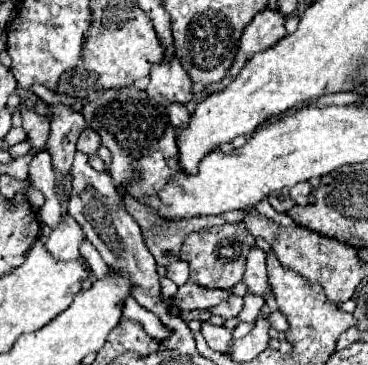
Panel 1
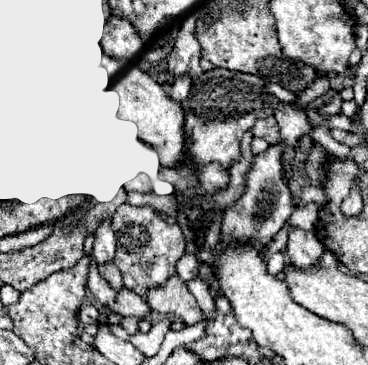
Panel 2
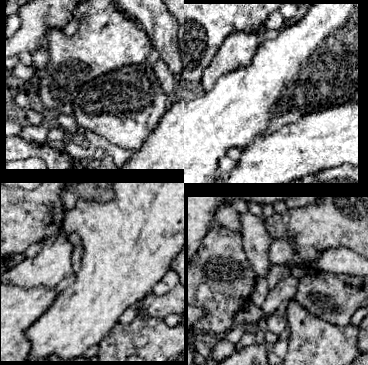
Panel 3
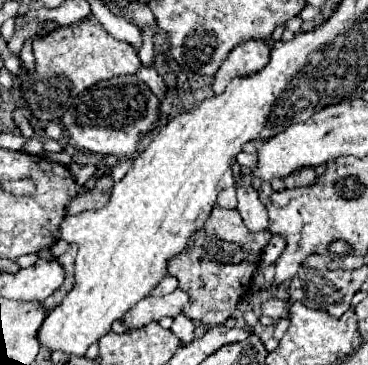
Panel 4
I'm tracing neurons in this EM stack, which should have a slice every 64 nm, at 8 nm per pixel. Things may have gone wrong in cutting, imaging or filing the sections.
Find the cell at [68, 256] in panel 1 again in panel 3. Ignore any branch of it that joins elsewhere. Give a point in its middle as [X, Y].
[53, 264]

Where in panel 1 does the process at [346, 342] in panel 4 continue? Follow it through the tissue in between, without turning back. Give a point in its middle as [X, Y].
[315, 325]

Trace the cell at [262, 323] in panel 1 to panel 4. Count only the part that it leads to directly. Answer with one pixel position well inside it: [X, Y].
[235, 361]

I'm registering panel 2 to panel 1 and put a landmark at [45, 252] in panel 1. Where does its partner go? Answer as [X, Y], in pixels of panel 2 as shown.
[317, 251]

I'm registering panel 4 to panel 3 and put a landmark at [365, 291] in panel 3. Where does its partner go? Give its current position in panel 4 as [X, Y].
[361, 278]

